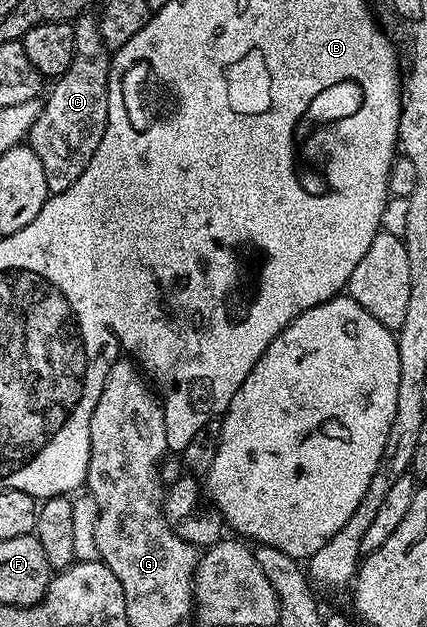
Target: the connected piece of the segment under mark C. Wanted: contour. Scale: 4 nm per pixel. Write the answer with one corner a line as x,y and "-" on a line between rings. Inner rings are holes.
89,16
76,18
73,25
75,55
71,59
71,67
52,82
53,90
49,98
48,93
44,98
41,114
29,129
27,138
27,144
33,148
35,155
39,155
50,194
67,191
67,187
83,175
107,127
107,79
111,50
103,43
97,17

